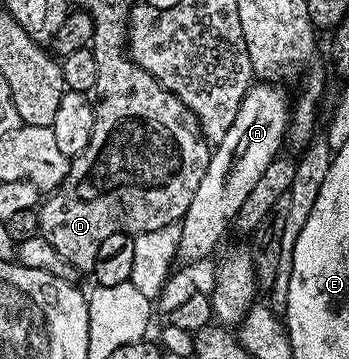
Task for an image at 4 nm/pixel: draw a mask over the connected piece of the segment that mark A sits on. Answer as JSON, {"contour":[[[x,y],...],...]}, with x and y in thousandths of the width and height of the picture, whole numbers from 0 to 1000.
{"contour":[[[731,234],[711,251],[708,265],[691,279],[679,301],[679,323],[645,368],[645,379],[613,409],[610,426],[593,448],[593,474],[582,485],[576,513],[564,513],[564,535],[553,535],[553,557],[519,610],[516,680],[510,716],[536,730],[570,730],[579,719],[593,719],[628,685],[628,671],[650,646],[650,635],[665,630],[668,613],[682,610],[691,591],[691,568],[702,568],[702,554],[713,549],[713,535],[725,535],[725,521],[736,501],[771,468],[779,446],[802,437],[799,418],[817,407],[817,387],[828,373],[828,343],[840,295],[822,284],[822,262],[799,242],[799,234]]]}

